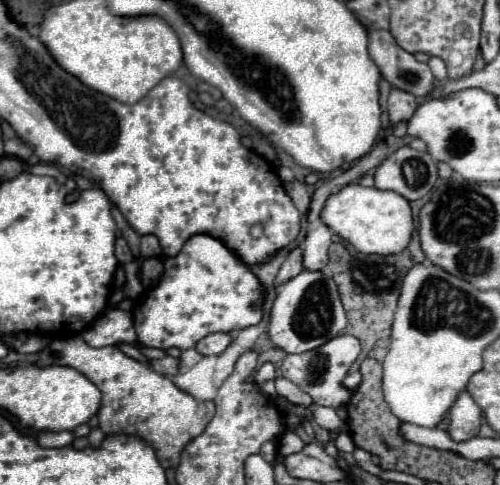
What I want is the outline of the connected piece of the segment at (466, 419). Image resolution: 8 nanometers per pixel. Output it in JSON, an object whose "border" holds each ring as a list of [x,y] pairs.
{"border":[[[462,391],[456,403],[450,409],[450,425],[448,425],[448,435],[452,441],[466,441],[478,435],[482,423],[482,413],[480,407],[474,403],[468,391]]]}

